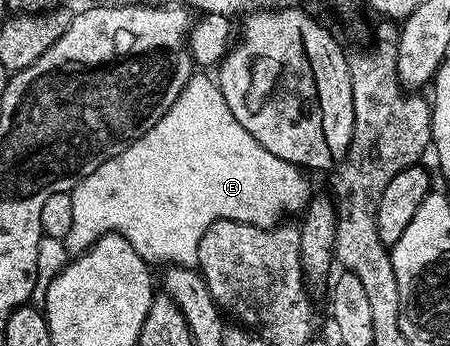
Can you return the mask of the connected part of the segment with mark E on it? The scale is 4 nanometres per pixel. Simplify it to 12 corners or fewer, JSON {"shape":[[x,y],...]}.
{"shape":[[207,73],[75,186],[148,218],[148,262],[198,267],[221,218],[274,226],[309,175]]}

